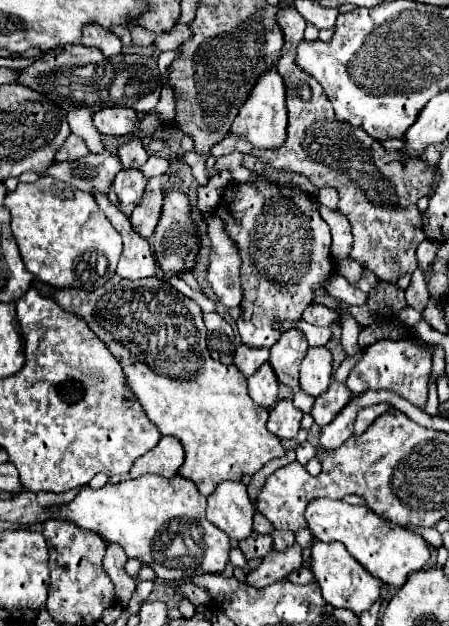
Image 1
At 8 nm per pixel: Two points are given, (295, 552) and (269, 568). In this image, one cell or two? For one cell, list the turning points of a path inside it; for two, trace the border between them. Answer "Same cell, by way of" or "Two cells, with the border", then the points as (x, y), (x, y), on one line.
Same cell, by way of (281, 559)

